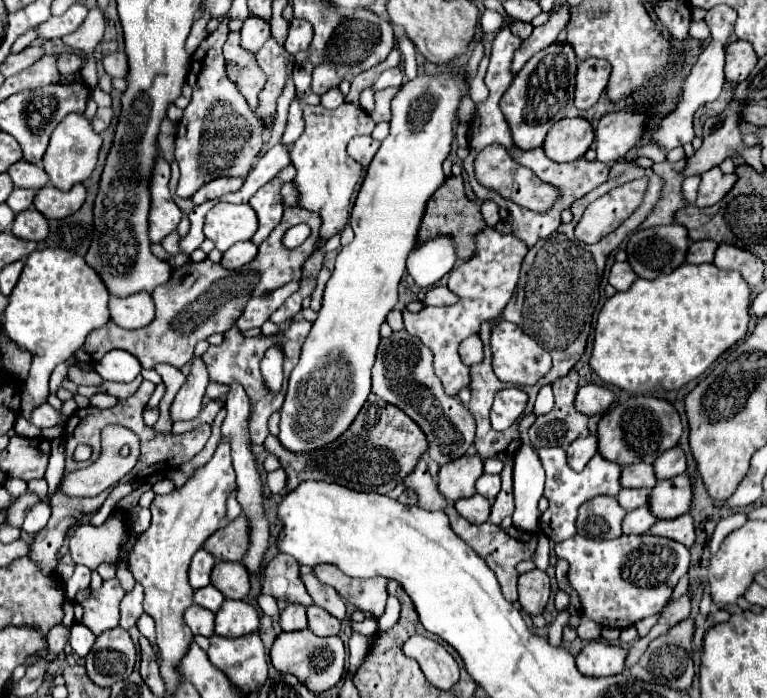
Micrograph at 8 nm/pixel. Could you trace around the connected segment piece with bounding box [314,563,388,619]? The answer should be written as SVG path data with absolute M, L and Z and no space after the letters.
M326 563L314 567L314 575L322 583L334 587L342 599L346 599L360 611L370 613L376 619L380 619L384 615L386 597L388 597L388 591L386 591L388 581L384 577L360 579L362 583L356 583L356 579L346 577L336 565L326 565Z

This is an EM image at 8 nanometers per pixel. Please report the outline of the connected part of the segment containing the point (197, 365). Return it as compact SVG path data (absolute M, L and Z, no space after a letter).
M194 359L188 381L178 391L178 395L174 397L174 403L170 407L172 423L176 423L176 421L192 421L192 419L198 417L198 413L202 409L202 397L204 397L206 387L208 387L206 365L202 365L202 359Z

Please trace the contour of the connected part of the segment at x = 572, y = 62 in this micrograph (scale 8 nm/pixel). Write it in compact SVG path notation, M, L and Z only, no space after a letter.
M552 43L534 57L530 57L512 79L512 85L500 101L500 109L512 129L514 143L522 149L534 149L544 143L548 129L554 121L568 115L574 101L574 77L576 77L576 53L570 43Z

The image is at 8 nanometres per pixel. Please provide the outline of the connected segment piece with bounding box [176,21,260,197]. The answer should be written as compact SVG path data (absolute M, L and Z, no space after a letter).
M224 21L192 55L192 67L186 81L194 93L190 105L184 109L184 117L176 125L176 161L180 165L178 197L192 197L204 183L222 175L246 177L258 155L260 121L254 117L236 85L226 77L226 61L222 57L226 37L228 23Z

